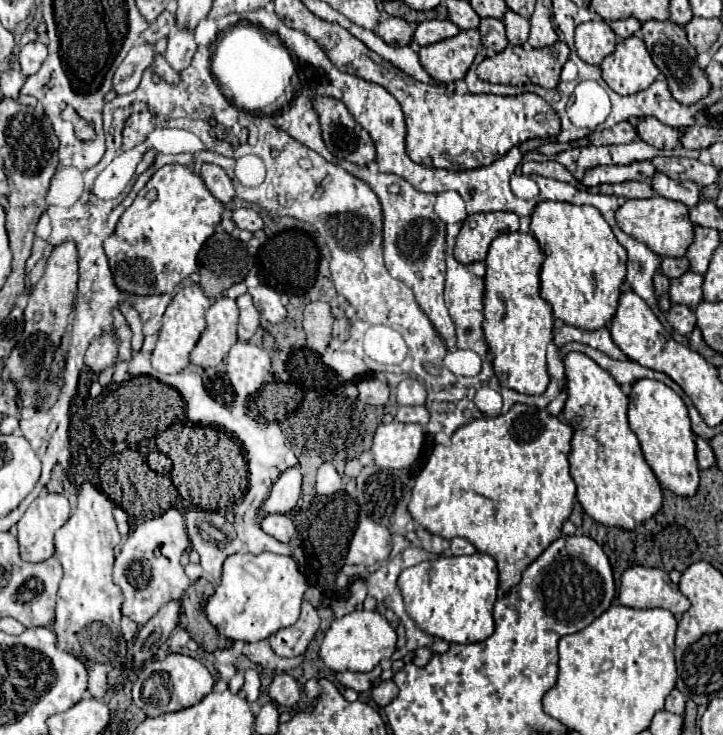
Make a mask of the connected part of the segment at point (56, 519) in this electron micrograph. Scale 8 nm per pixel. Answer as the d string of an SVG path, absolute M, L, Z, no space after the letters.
M42 493L16 523L20 557L40 563L54 555L54 533L70 517L70 503L64 495Z

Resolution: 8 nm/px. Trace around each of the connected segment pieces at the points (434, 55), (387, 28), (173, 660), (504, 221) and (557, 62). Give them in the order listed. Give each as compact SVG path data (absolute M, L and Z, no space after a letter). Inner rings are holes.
M474 29L474 31L460 31L450 39L442 39L438 43L420 47L418 55L422 67L432 79L450 85L456 79L464 79L478 49L480 49L480 35Z
M388 17L378 23L378 37L388 45L408 45L412 41L412 25L400 17Z
M170 653L164 661L154 661L144 665L142 673L132 685L132 699L140 709L146 711L148 717L158 717L162 713L172 713L196 705L212 691L212 685L214 679L200 661L180 653Z
M510 211L470 215L462 223L462 229L456 237L454 255L464 265L472 261L484 261L492 239L510 231L518 231L518 215ZM472 221L475 227L470 226Z
M558 41L550 47L540 47L540 49L508 45L506 51L492 55L492 57L486 57L476 67L476 75L482 81L490 81L490 83L504 83L504 85L518 85L518 87L528 85L528 83L538 83L546 89L554 89L558 85L560 71L562 71L562 65L566 59L568 59L568 45L562 41Z

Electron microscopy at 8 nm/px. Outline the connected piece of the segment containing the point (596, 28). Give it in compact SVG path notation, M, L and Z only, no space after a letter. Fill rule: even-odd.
M586 21L576 27L576 53L582 61L600 65L604 57L614 53L616 35L606 21Z

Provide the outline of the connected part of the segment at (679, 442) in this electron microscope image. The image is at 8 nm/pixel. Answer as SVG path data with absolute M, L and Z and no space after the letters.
M638 379L632 385L632 393L628 395L628 423L630 429L636 433L642 453L654 471L656 479L662 487L674 491L682 497L692 497L698 491L700 483L700 469L696 463L696 447L694 447L694 433L690 427L688 409L682 397L672 391L668 385L656 379Z

